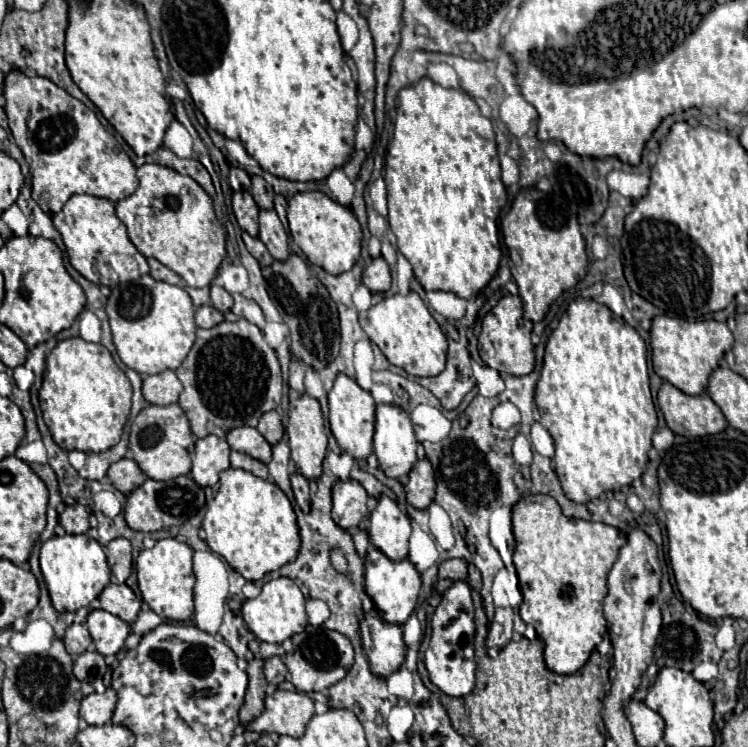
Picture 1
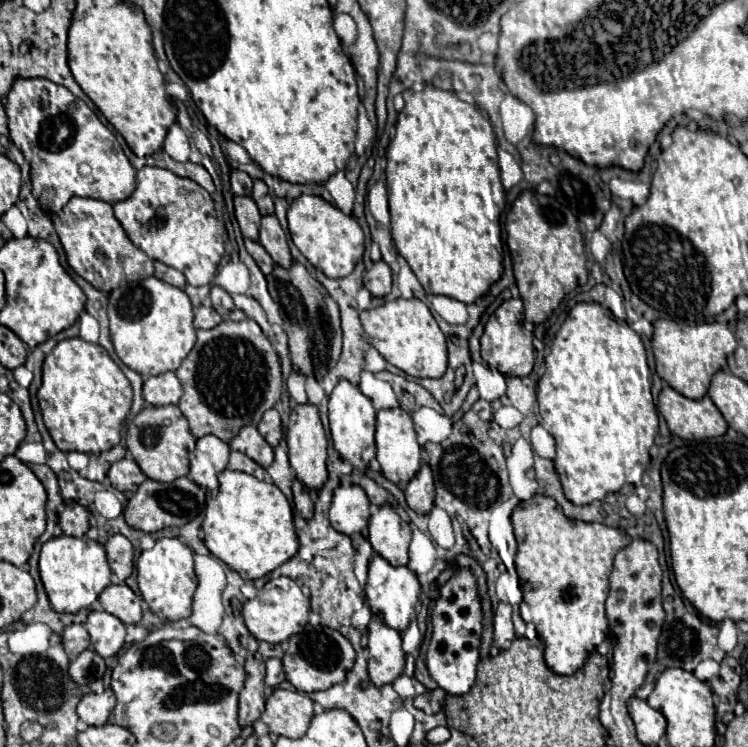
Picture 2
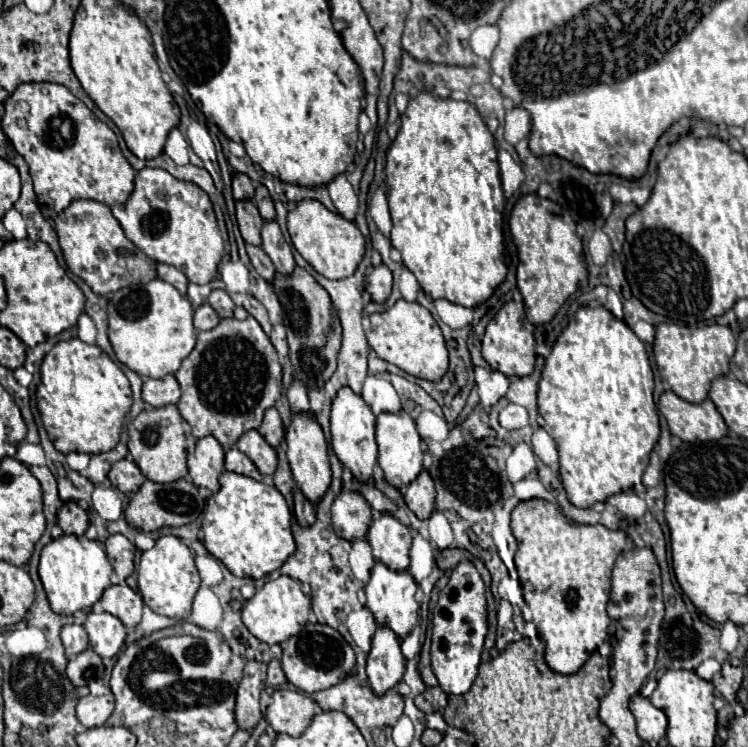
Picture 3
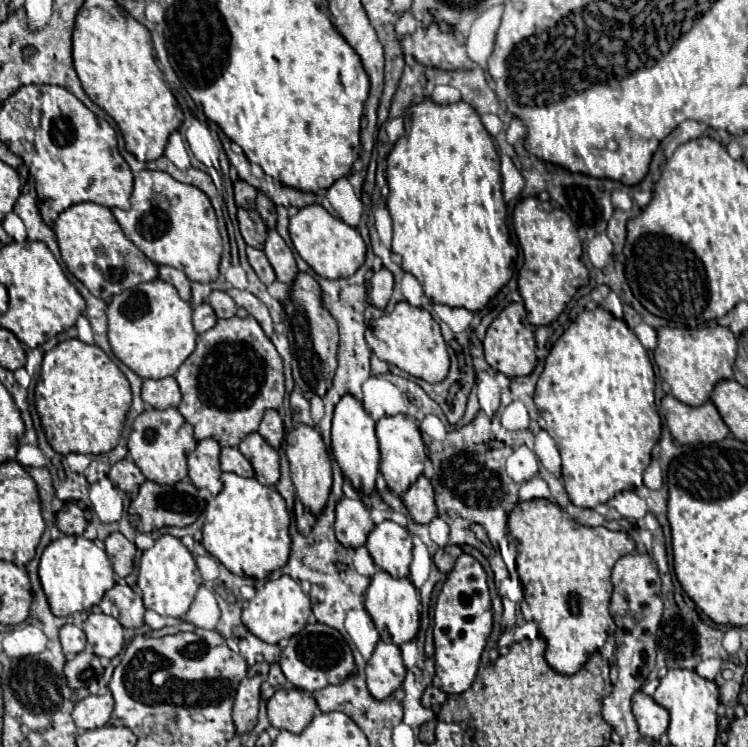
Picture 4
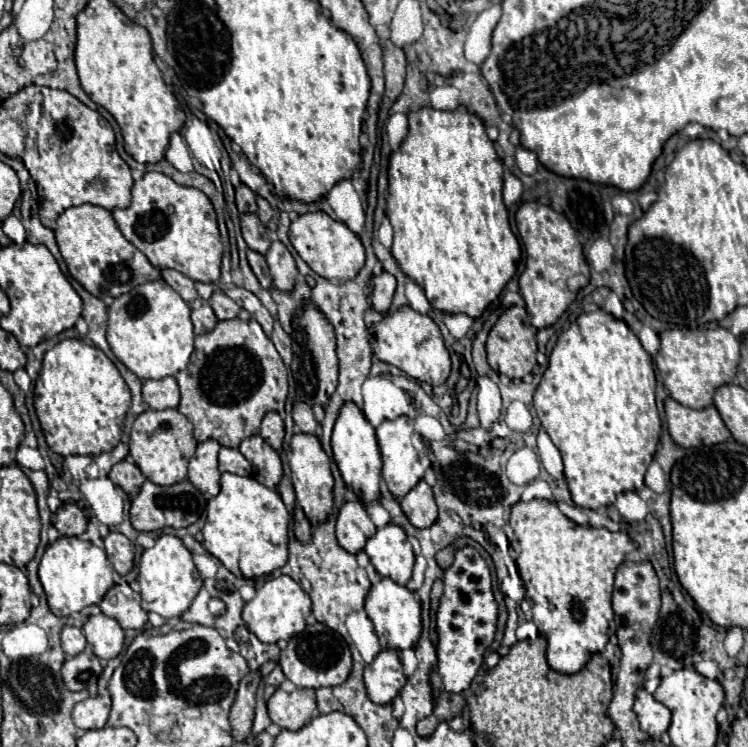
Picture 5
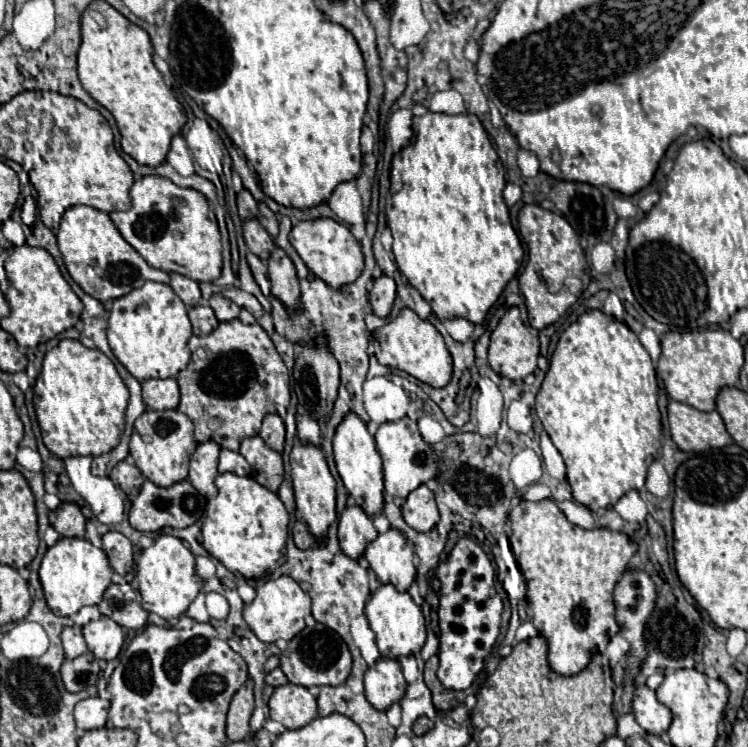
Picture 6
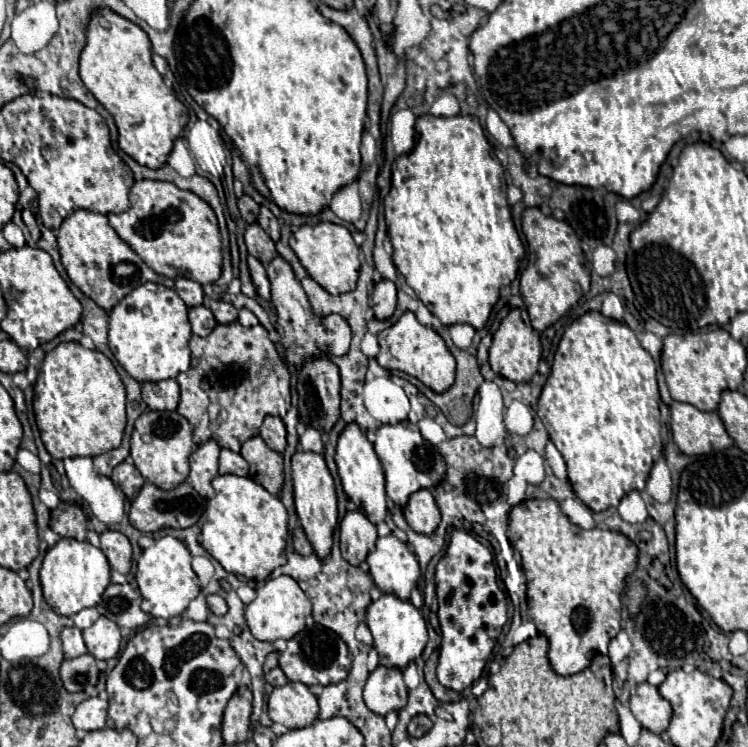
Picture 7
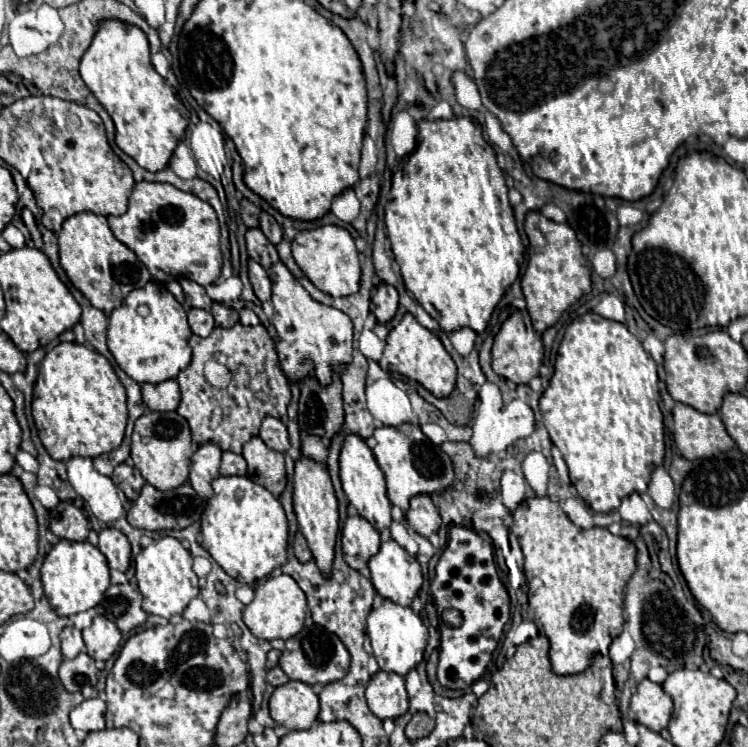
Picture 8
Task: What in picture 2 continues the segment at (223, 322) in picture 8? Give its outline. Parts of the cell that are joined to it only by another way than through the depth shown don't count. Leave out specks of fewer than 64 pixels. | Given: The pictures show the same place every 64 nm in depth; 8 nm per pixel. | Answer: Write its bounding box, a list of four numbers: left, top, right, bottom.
[210,286,234,318]

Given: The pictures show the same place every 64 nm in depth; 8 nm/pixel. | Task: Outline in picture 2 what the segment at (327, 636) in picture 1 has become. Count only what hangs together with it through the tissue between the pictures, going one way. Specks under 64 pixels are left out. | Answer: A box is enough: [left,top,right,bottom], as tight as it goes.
[282,626,354,692]

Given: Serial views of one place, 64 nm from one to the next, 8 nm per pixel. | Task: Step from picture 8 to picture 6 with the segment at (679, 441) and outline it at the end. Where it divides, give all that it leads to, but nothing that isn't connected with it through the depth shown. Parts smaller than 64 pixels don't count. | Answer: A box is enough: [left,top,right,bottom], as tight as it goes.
[668,400,732,452]

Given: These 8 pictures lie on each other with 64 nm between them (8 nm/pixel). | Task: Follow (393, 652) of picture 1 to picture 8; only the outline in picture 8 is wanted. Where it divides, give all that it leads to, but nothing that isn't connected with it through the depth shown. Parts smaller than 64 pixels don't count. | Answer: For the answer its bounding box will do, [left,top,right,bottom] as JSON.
[366,672,408,718]

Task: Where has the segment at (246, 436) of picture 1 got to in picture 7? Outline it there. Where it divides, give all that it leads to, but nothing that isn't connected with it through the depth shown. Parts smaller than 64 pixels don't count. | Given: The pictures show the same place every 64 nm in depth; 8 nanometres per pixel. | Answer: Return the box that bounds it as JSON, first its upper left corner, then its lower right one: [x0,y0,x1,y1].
[240,436,284,496]

